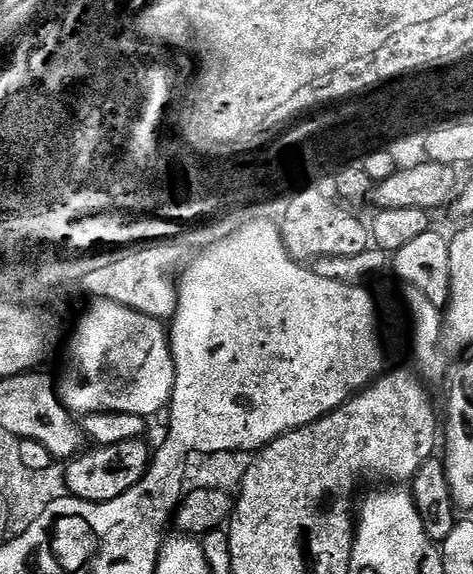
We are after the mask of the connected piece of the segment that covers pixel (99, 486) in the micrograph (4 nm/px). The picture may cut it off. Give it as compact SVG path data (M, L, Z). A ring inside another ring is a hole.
M136 440L122 442L116 446L95 446L84 449L66 463L63 470L63 484L66 493L72 498L80 498L86 502L108 502L117 500L133 484L137 484L145 476L151 464L152 451L147 450L146 441Z

